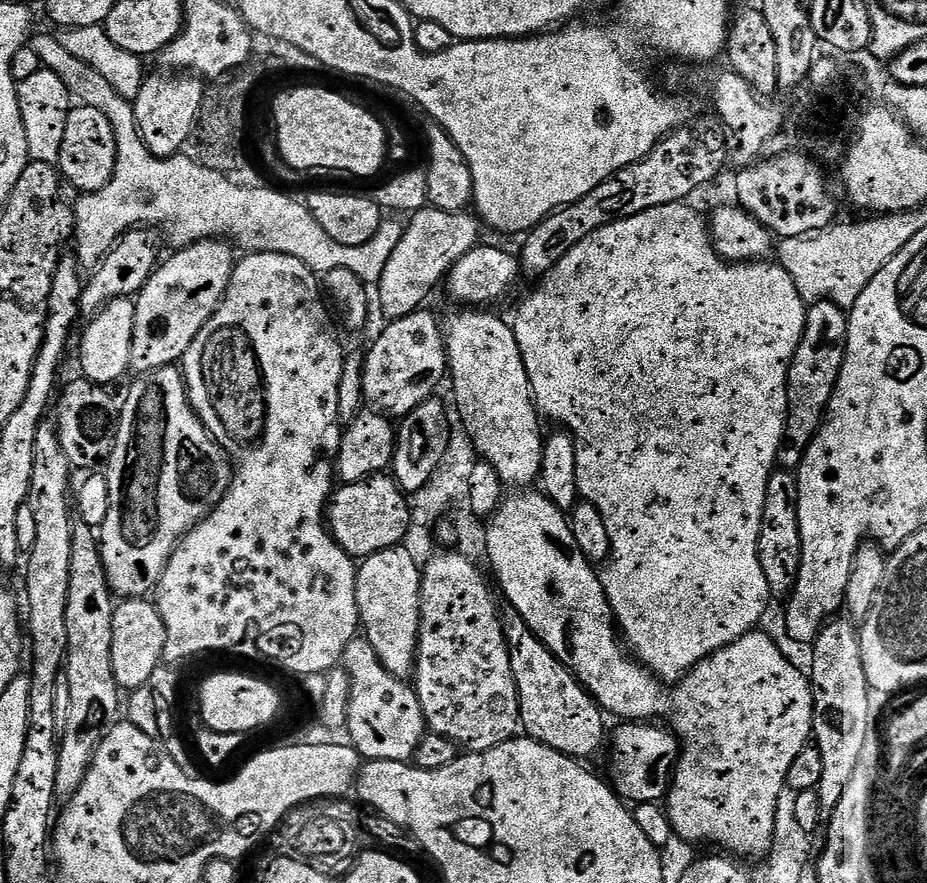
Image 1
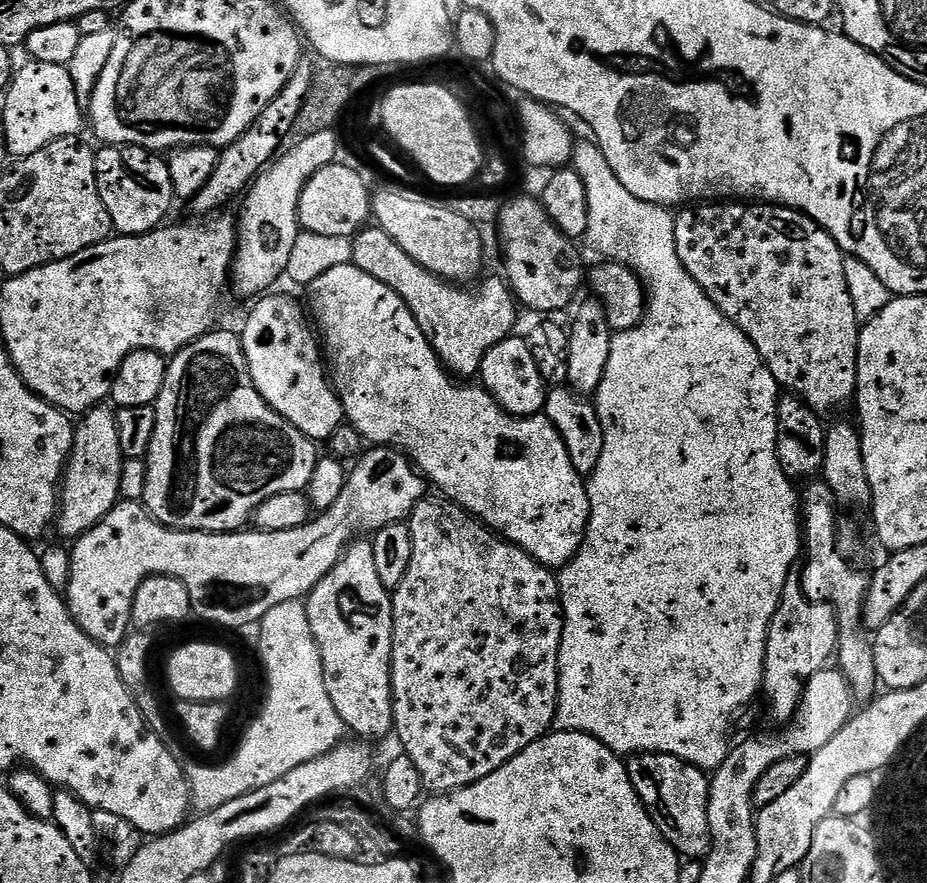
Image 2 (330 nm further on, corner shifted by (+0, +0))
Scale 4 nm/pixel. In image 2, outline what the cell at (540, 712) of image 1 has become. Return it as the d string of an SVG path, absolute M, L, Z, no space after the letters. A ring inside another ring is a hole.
M641 752L627 761L628 777L642 802L642 806L650 814L654 826L671 842L673 850L684 858L703 858L710 847L708 839L708 786L709 777L693 764L685 764L683 760L670 754L657 752Z

